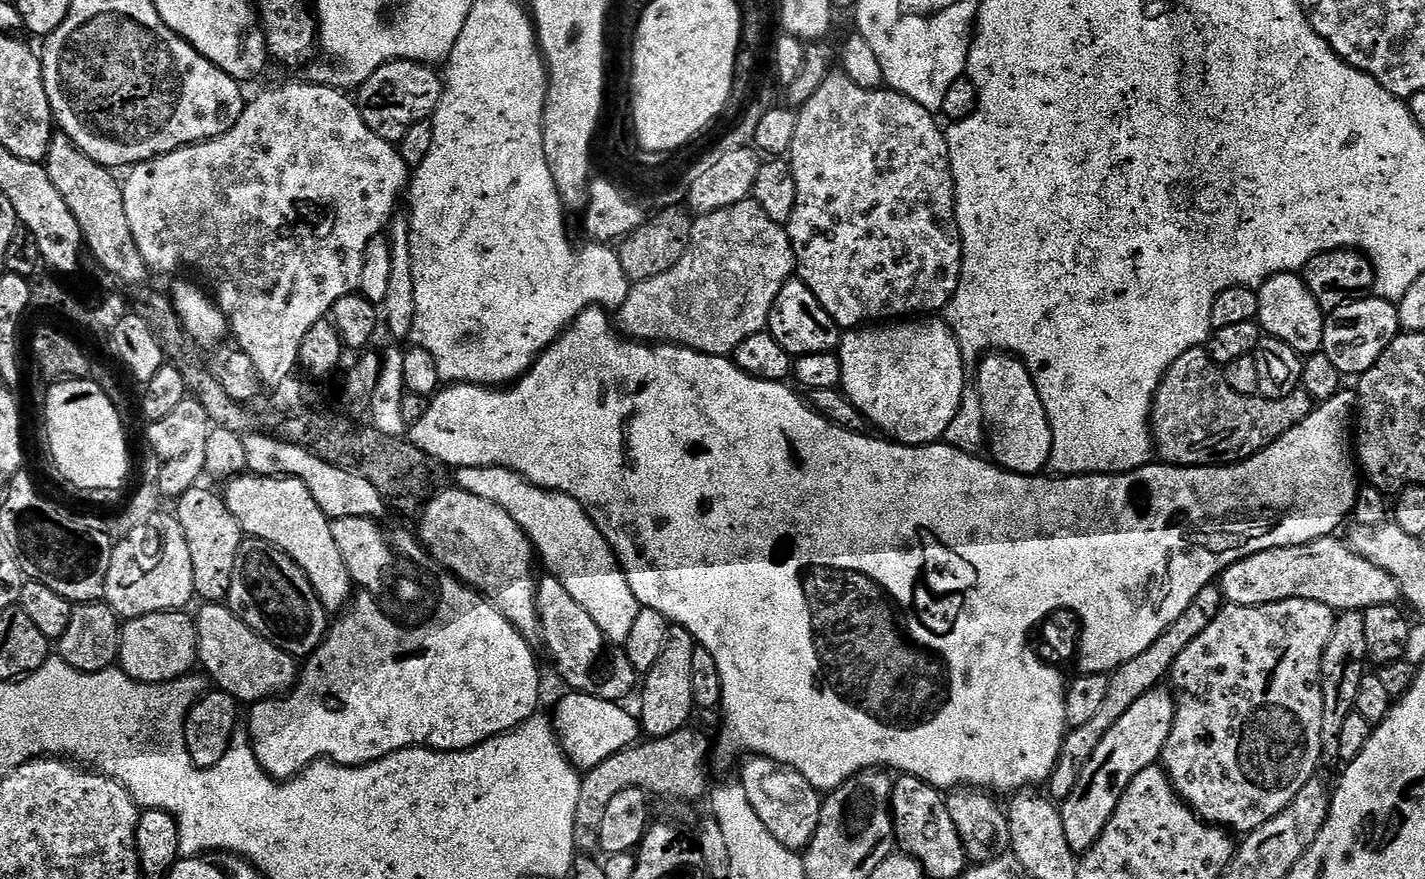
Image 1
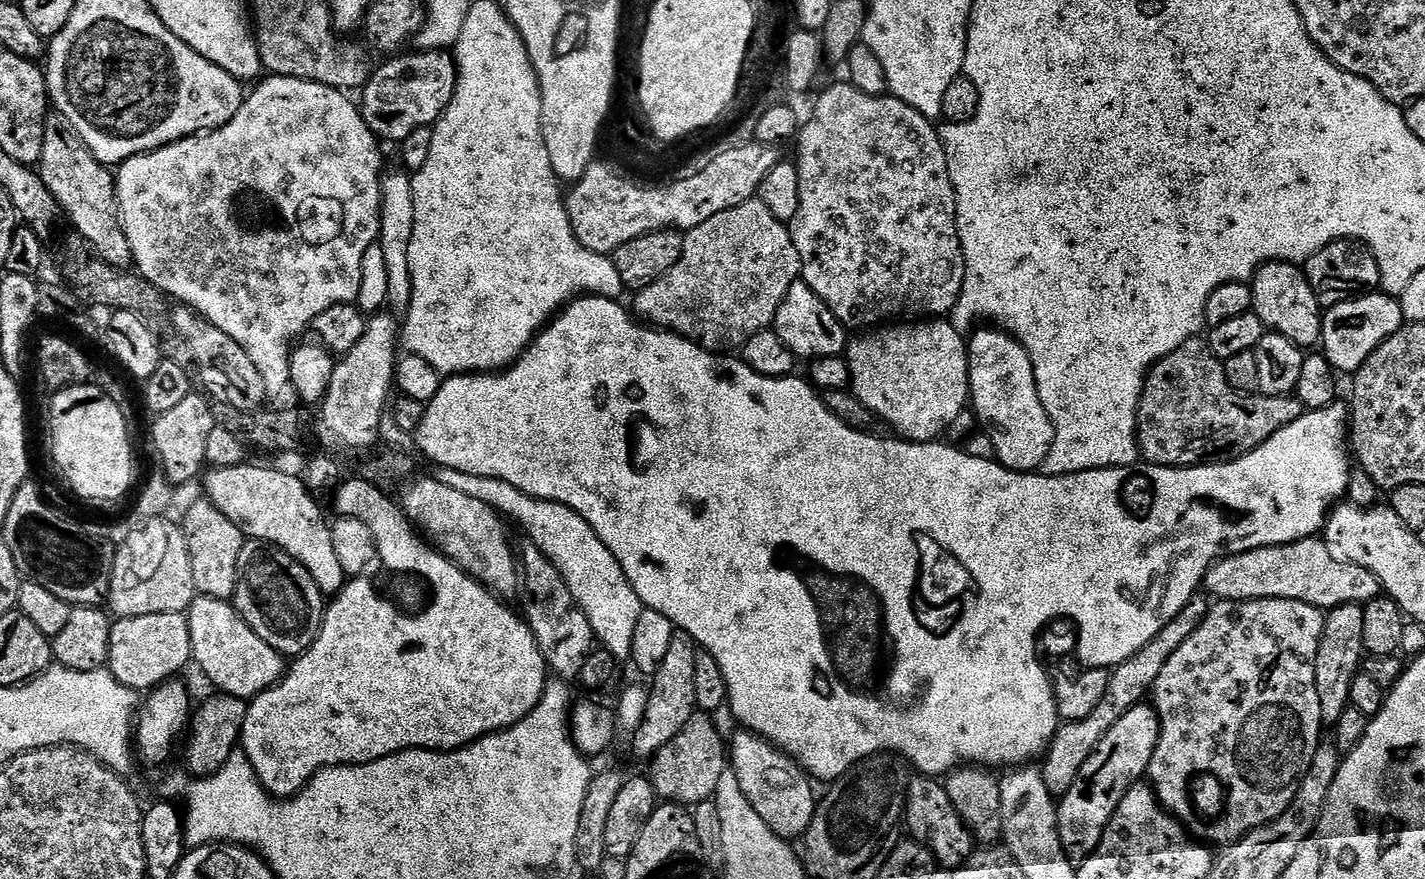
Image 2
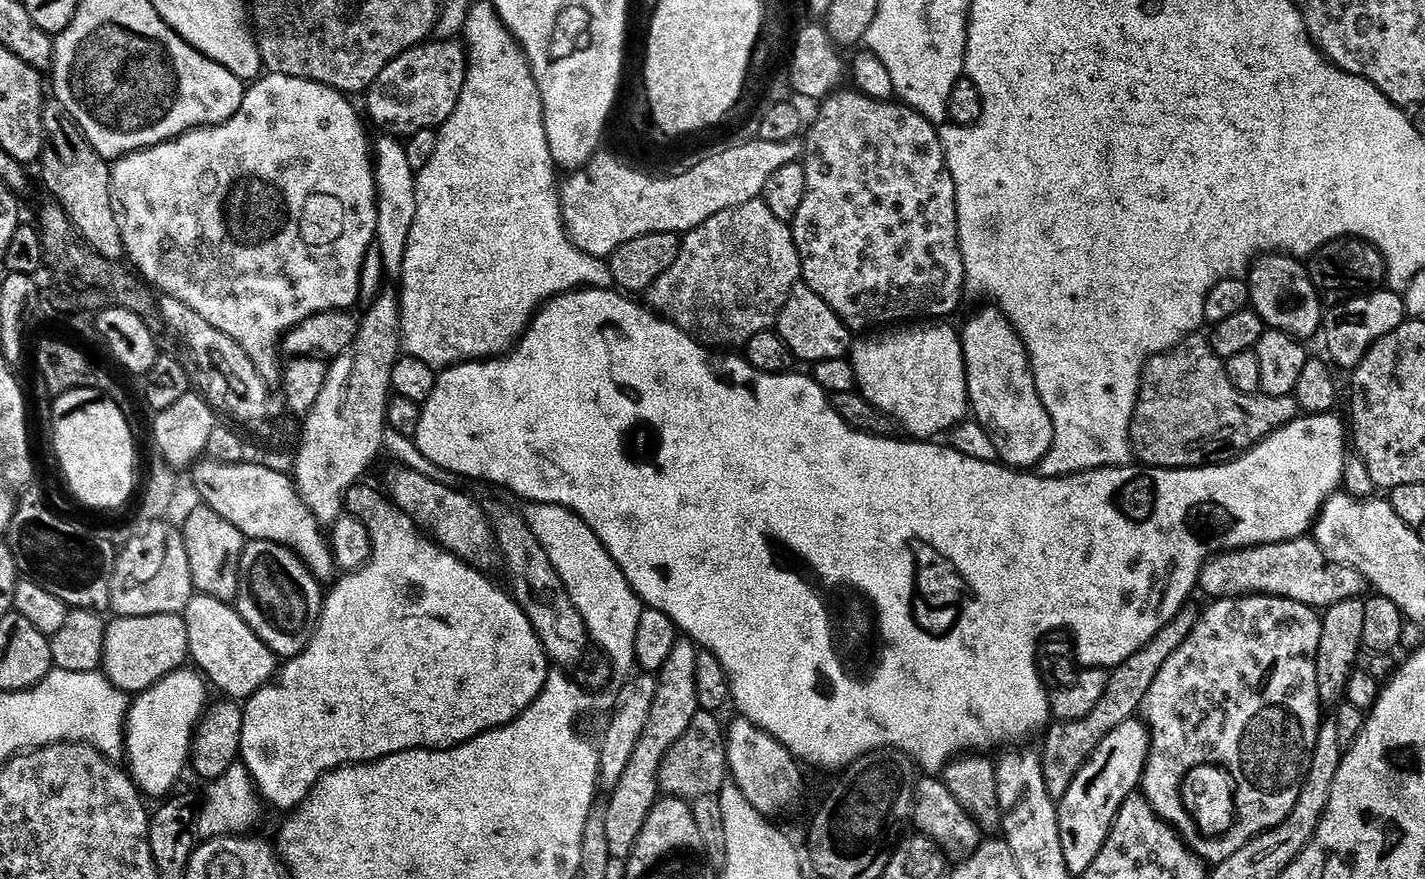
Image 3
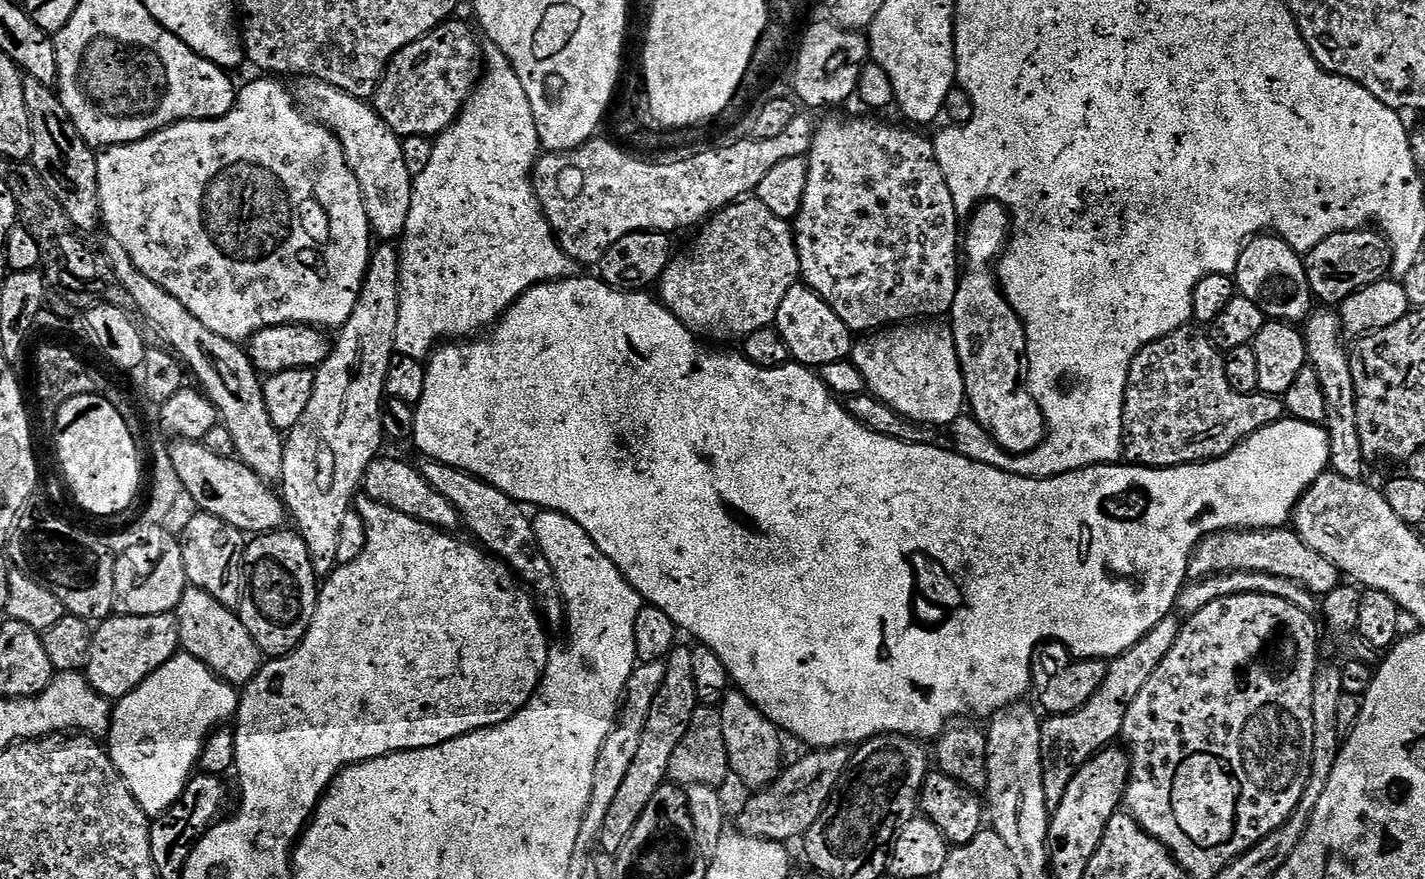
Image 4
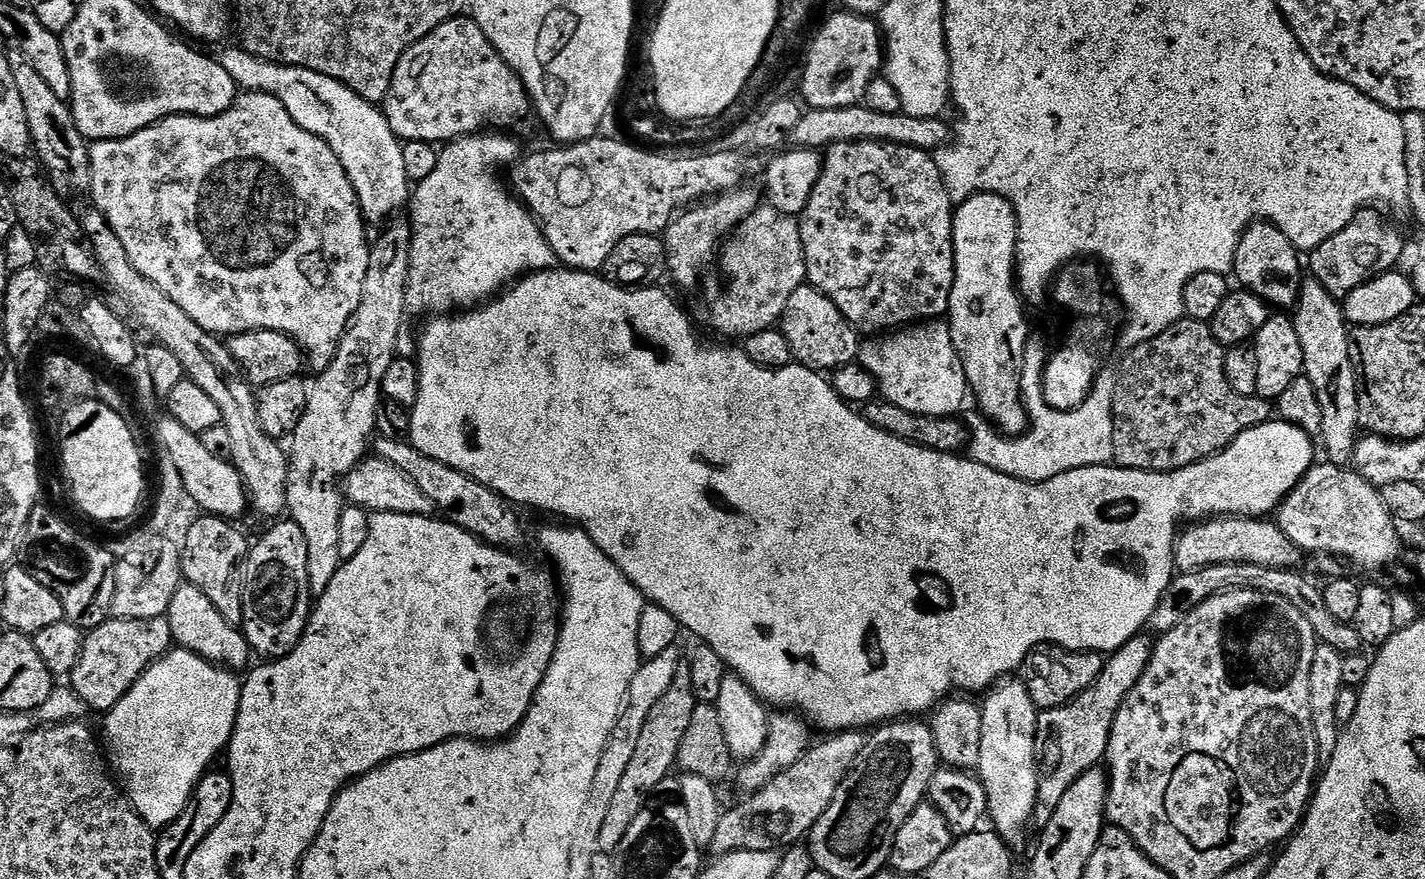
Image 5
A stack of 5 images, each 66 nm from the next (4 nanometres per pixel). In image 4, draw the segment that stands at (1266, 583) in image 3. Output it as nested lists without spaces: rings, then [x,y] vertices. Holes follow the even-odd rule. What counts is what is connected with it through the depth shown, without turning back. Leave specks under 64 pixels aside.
[[[1288,526],[1254,528],[1239,532],[1215,532],[1213,536],[1201,540],[1188,563],[1188,575],[1193,581],[1234,571],[1250,571],[1292,579],[1317,598],[1327,596],[1330,590],[1340,587],[1342,583],[1342,573],[1334,566],[1334,562],[1322,558],[1318,550],[1306,546],[1303,538]]]

